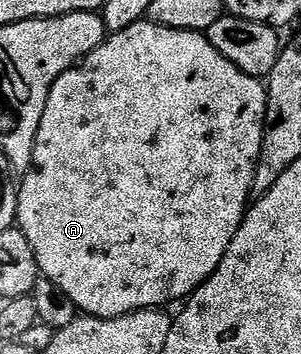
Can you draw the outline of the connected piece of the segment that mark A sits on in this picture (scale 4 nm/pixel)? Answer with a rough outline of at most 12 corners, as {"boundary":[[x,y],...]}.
{"boundary":[[150,19],[49,91],[17,227],[88,317],[190,297],[266,84]]}

